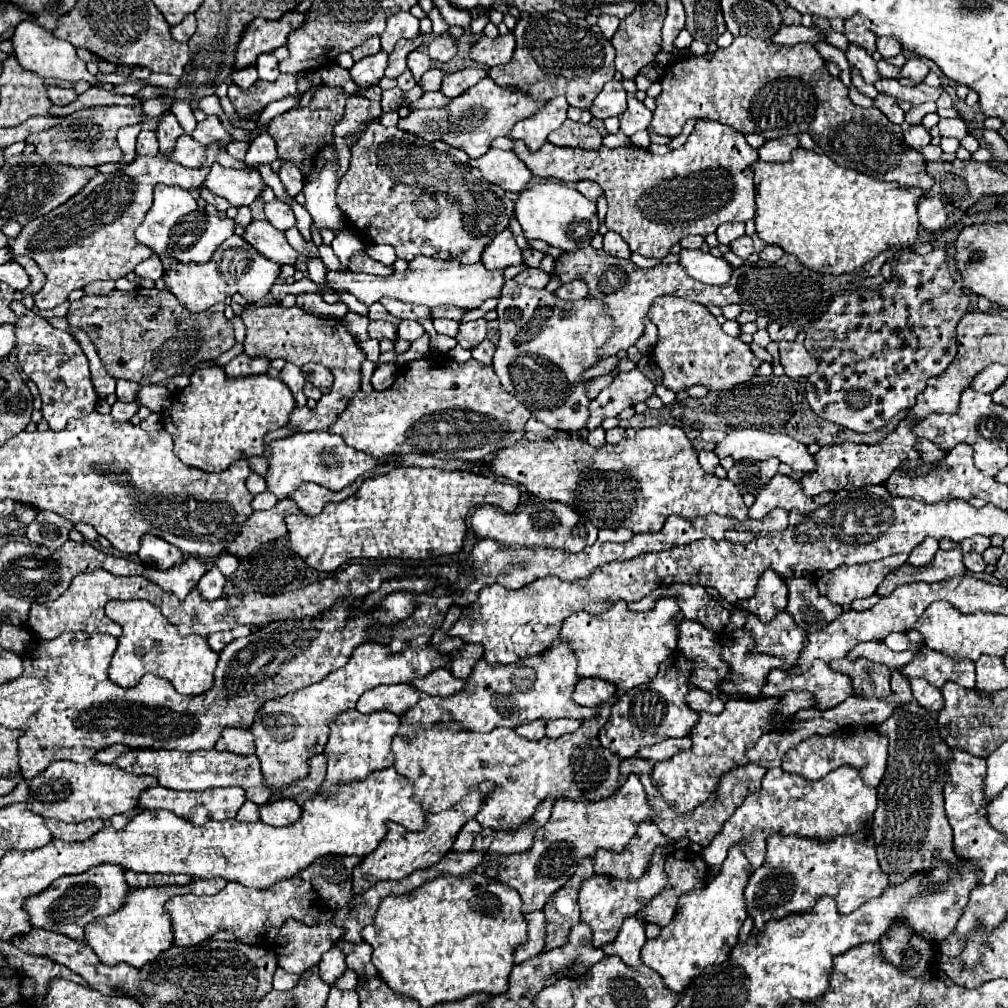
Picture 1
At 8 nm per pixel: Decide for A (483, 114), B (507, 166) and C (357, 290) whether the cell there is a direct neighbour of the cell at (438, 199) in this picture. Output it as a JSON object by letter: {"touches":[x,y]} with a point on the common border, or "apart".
{"A":{"touches":[434,140]},"B":{"touches":[485,179]},"C":{"touches":[445,259]}}

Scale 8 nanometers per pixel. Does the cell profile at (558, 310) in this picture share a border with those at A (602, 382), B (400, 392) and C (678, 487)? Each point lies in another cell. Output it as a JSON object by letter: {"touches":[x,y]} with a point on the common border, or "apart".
{"A":{"touches":[586,392]},"B":{"touches":[510,392]},"C":{"touches":[568,435]}}

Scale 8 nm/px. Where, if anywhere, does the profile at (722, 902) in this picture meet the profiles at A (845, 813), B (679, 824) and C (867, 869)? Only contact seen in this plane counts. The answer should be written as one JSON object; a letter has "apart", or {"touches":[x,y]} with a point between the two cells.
{"A":{"touches":[743,852]},"B":"apart","C":{"touches":[744,895]}}

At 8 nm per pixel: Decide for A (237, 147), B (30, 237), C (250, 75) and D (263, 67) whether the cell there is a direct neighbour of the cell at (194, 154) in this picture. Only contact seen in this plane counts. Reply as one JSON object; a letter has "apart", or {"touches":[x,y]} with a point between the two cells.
{"A":"apart","B":{"touches":[183,164]},"C":"apart","D":"apart"}

